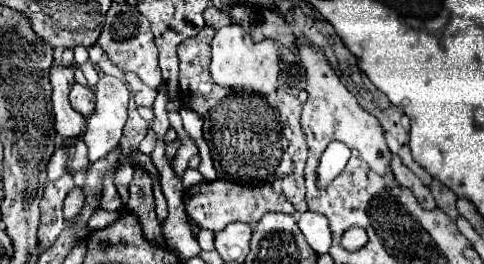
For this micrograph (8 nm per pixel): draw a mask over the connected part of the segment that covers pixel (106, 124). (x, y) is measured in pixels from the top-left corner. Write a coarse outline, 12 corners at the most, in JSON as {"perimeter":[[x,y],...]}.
{"perimeter":[[115,77],[89,85],[95,111],[85,117],[89,163],[119,145],[127,121],[129,87]]}

